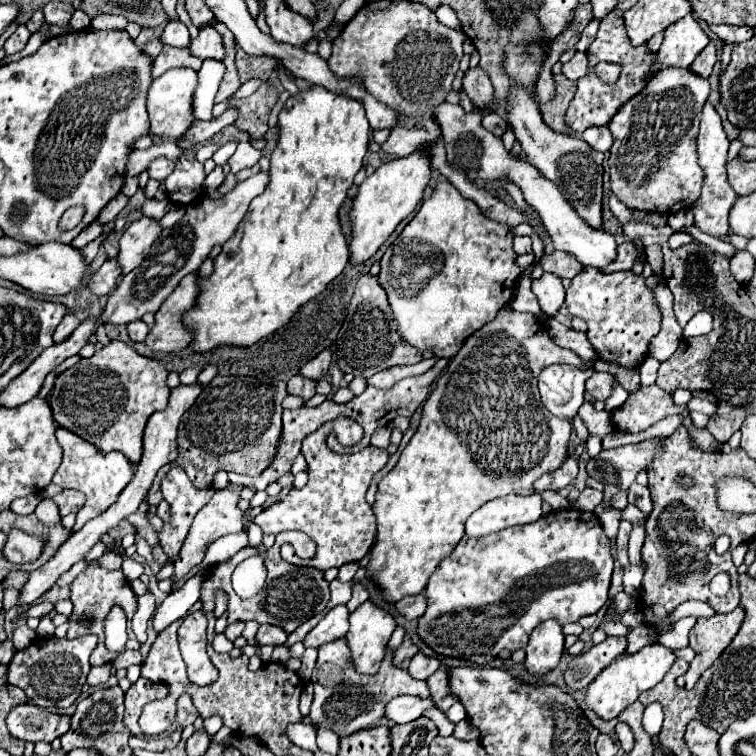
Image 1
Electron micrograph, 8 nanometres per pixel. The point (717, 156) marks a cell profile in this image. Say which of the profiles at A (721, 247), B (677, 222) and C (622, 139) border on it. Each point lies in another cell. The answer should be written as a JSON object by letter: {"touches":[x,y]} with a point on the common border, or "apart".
{"A":{"touches":[706,232]},"B":{"touches":[693,215]},"C":{"touches":[697,155]}}

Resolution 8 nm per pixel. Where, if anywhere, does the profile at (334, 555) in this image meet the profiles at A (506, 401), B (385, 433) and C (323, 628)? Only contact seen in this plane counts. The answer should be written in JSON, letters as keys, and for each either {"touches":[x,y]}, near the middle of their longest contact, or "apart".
{"A":{"touches":[375,521]},"B":{"touches":[377,447]},"C":"apart"}

